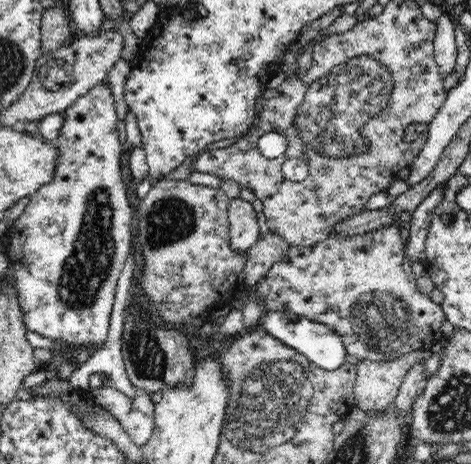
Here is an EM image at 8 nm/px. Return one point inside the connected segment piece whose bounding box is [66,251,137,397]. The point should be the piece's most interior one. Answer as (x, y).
(108, 359)

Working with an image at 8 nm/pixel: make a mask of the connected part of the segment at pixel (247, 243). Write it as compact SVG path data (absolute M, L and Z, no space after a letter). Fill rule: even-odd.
M241 197L231 199L229 203L229 232L231 233L231 249L238 256L246 252L258 242L260 237L257 212L252 204Z

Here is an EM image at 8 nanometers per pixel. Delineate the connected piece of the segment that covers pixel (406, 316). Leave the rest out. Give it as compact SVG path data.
M400 225L352 236L331 234L314 246L289 246L286 256L273 264L264 276L269 291L262 305L264 310L290 311L334 329L346 352L359 360L388 362L428 347L441 336L442 324L447 320L441 305L418 291L416 279L405 253Z

